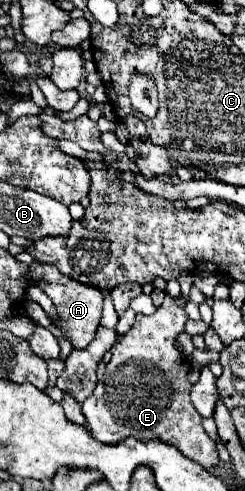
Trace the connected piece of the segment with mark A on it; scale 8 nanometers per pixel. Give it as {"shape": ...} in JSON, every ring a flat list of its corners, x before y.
{"shape":[[32,262,28,276,28,282,32,282,34,286,42,288,46,292,46,296,52,300,54,310,56,310,56,318,54,324,64,332,64,338,72,344,72,348,76,350,84,350,88,348,88,344,94,340,100,316,102,316,102,300,104,300,104,292,94,288,94,286,86,286,80,284,68,276,64,276,56,266,52,264,42,264,42,262]]}

